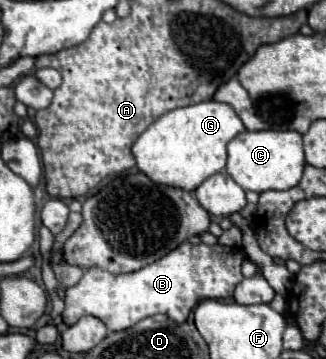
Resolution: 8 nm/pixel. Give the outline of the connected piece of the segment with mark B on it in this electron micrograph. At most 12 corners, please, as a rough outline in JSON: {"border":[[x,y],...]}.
{"border":[[182,243],[142,271],[86,269],[64,321],[122,331],[230,299],[246,253]]}

